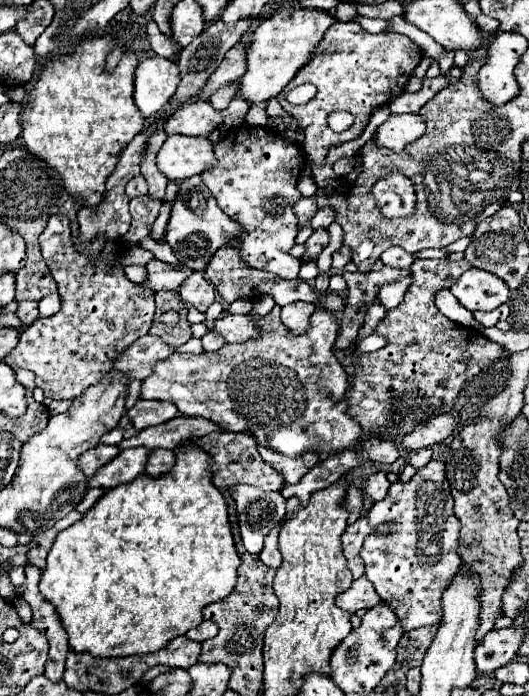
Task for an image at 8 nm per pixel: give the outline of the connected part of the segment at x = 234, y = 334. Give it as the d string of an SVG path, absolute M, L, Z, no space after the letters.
M224 315L216 321L216 333L220 333L228 343L248 341L252 337L260 337L260 329L250 315Z

